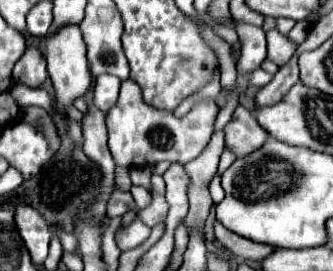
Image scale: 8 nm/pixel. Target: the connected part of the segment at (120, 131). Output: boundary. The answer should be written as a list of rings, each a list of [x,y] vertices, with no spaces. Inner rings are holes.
[[[126,79],[120,87],[118,103],[106,115],[108,127],[108,147],[114,157],[114,163],[120,167],[144,167],[156,165],[158,161],[178,161],[188,163],[196,159],[210,141],[214,133],[214,119],[218,115],[218,107],[214,101],[202,101],[194,105],[194,109],[178,119],[170,111],[152,109],[142,101],[142,93],[132,79]]]

